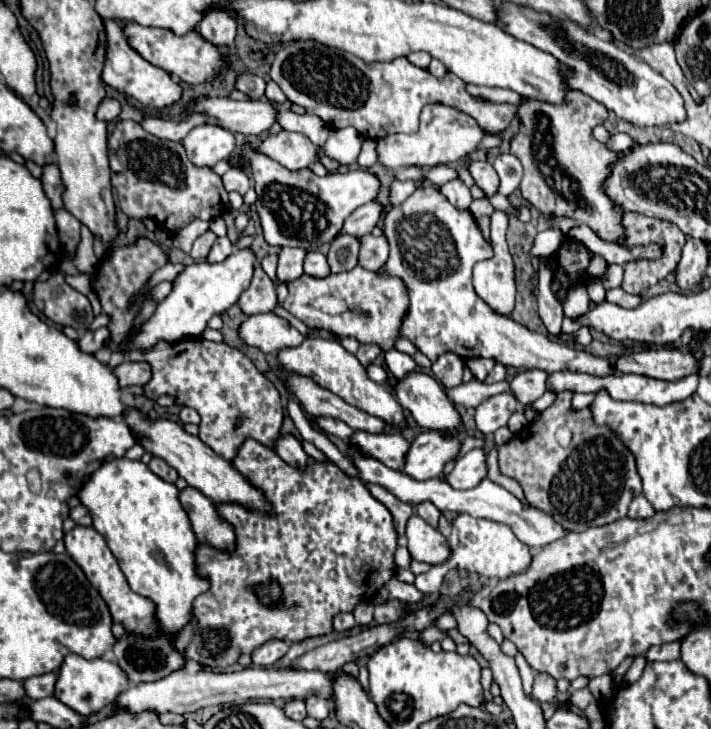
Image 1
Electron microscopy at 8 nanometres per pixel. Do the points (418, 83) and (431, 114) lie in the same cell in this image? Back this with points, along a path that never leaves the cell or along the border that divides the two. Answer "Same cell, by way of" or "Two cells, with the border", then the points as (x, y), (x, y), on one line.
Two cells, with the border (397, 133), (415, 133), (419, 129), (419, 118), (422, 109), (432, 103), (451, 105), (471, 117)

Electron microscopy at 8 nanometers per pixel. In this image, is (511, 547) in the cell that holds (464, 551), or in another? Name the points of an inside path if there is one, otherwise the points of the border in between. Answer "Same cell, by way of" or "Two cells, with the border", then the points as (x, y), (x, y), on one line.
Same cell, by way of (467, 554), (487, 554)

